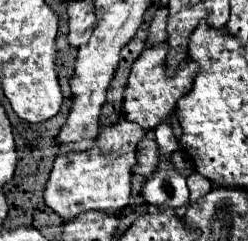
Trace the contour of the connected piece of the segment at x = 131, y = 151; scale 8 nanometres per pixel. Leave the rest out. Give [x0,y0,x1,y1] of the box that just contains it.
[44,119,152,223]

